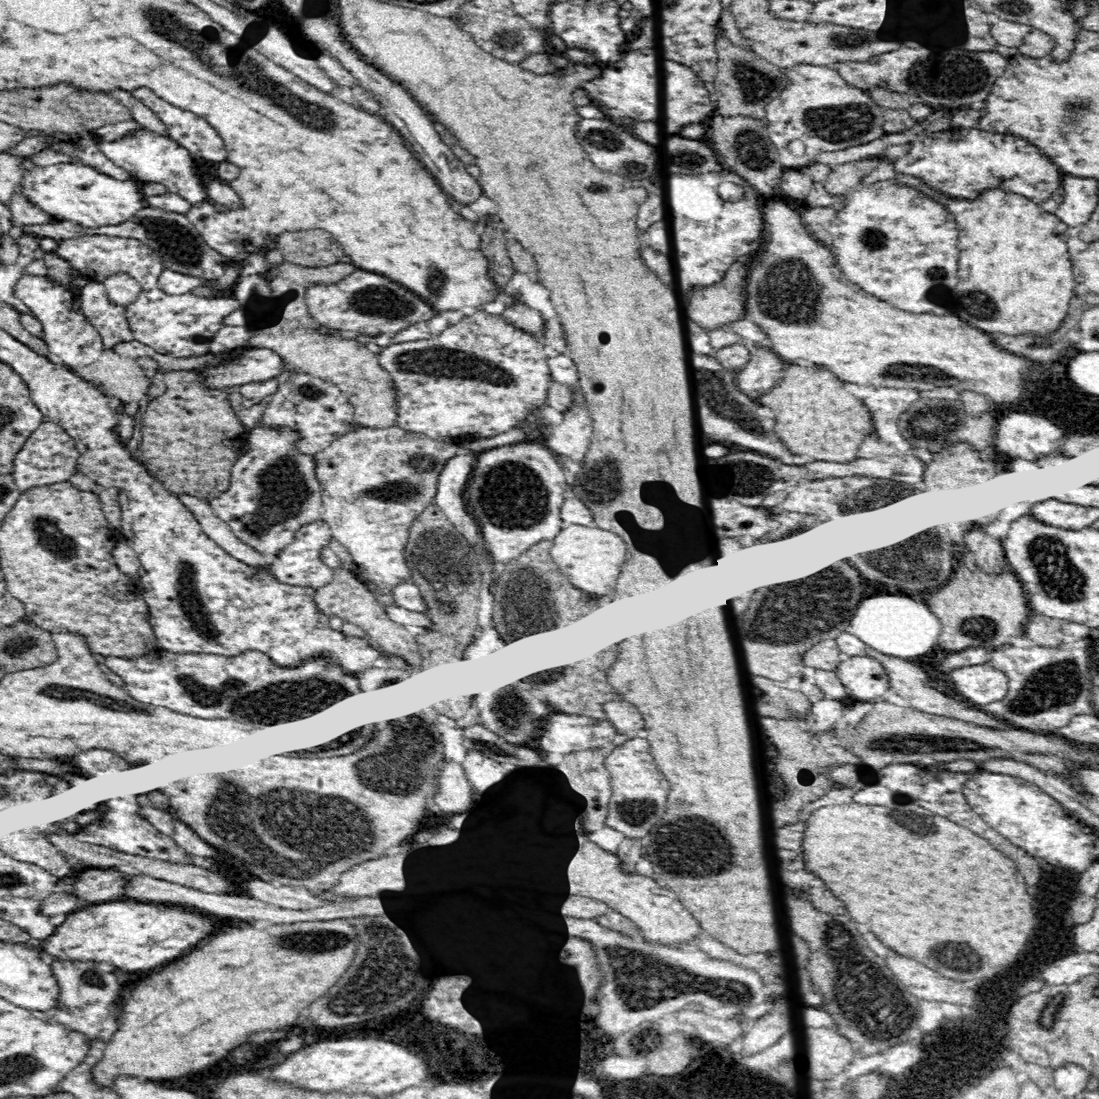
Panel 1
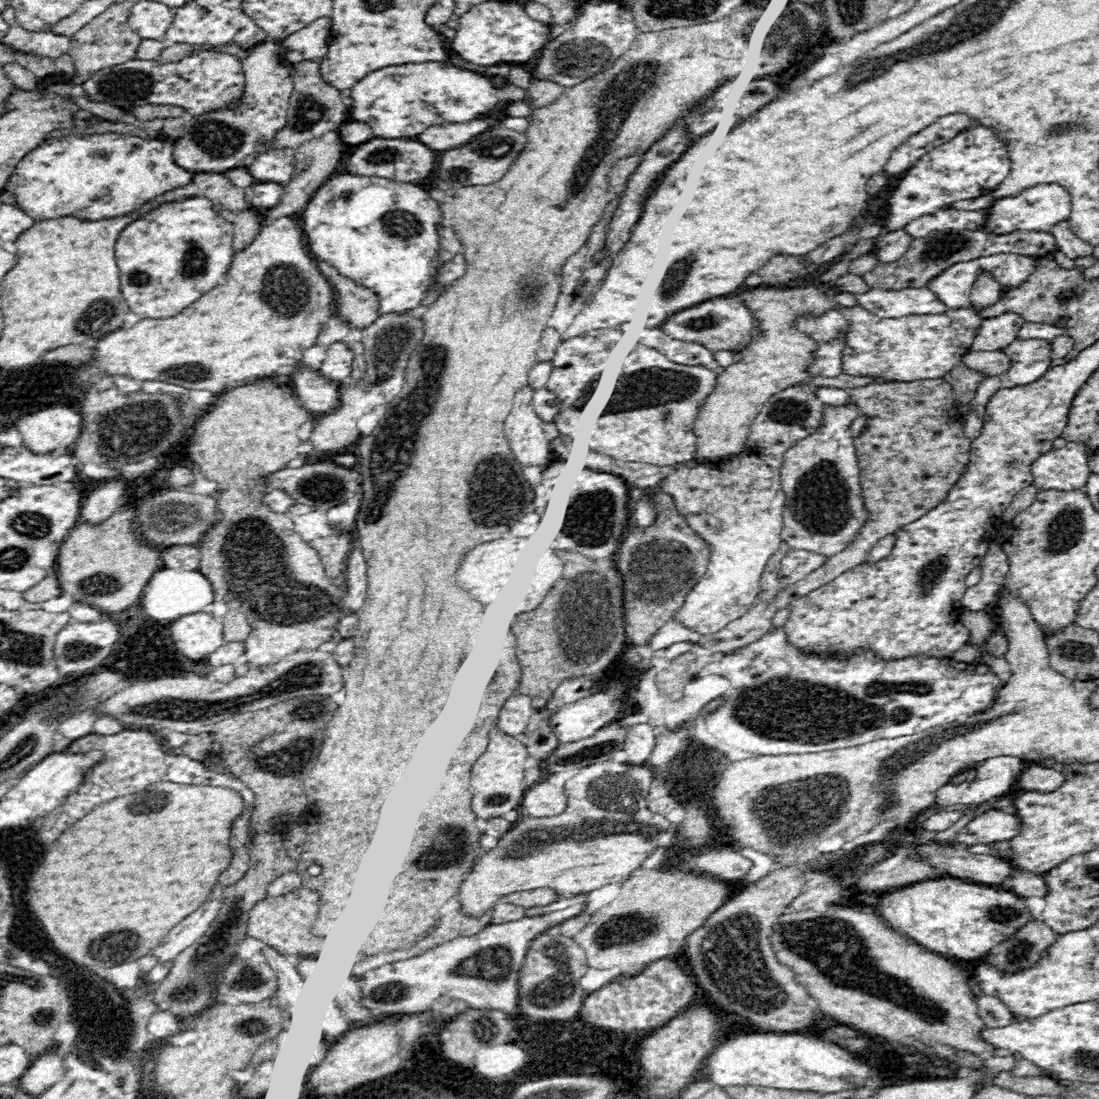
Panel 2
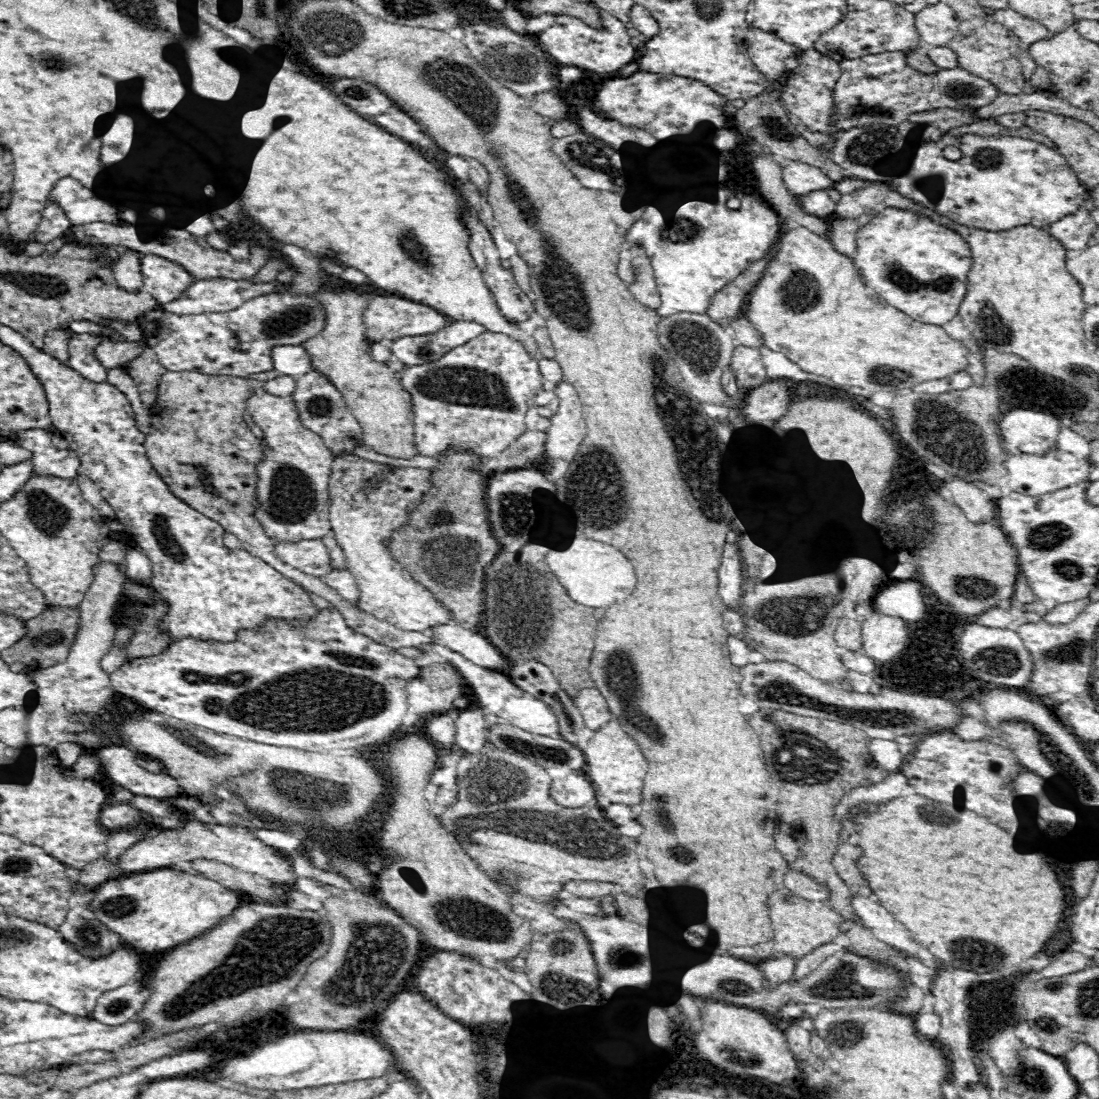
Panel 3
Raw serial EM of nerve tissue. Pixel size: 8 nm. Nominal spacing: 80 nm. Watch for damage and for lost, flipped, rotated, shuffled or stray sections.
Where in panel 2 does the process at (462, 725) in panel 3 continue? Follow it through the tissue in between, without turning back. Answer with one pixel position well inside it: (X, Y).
(640, 743)

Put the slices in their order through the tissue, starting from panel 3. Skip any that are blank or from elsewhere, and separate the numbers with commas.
3, 2, 1

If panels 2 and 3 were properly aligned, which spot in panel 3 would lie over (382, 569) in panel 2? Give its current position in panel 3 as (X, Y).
(703, 575)

